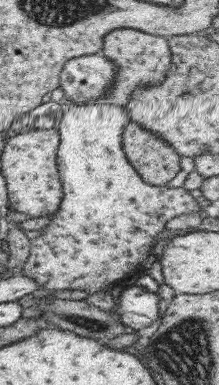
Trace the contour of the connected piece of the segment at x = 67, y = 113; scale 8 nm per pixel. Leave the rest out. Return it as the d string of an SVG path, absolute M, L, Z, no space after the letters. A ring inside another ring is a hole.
M96 51L94 54L88 54L86 56L78 56L64 62L62 70L58 76L58 87L64 92L63 96L66 100L70 101L70 106L59 110L56 117L56 130L58 133L58 148L56 148L56 164L60 186L62 187L62 200L59 202L58 210L54 213L54 217L48 221L44 227L40 229L40 235L34 239L29 240L29 253L26 262L21 268L20 274L24 275L30 280L34 280L38 284L40 290L50 290L50 292L58 292L58 290L84 290L87 294L94 294L109 285L116 284L120 278L124 278L126 274L132 274L132 272L142 273L142 264L146 262L148 258L148 250L152 248L152 240L156 238L156 234L160 234L164 230L164 224L176 216L188 216L188 214L196 214L199 212L200 207L195 200L195 193L187 191L184 187L170 188L166 185L152 186L140 179L140 176L132 168L132 165L127 161L124 151L122 150L122 129L130 122L128 118L128 111L125 106L114 106L114 104L99 104L95 103L96 97L104 95L104 91L108 89L108 85L112 85L112 79L114 79L114 73L118 69L118 66L114 62L110 62L108 58L104 58L101 51ZM80 242L86 242L90 244L90 247L80 247Z

